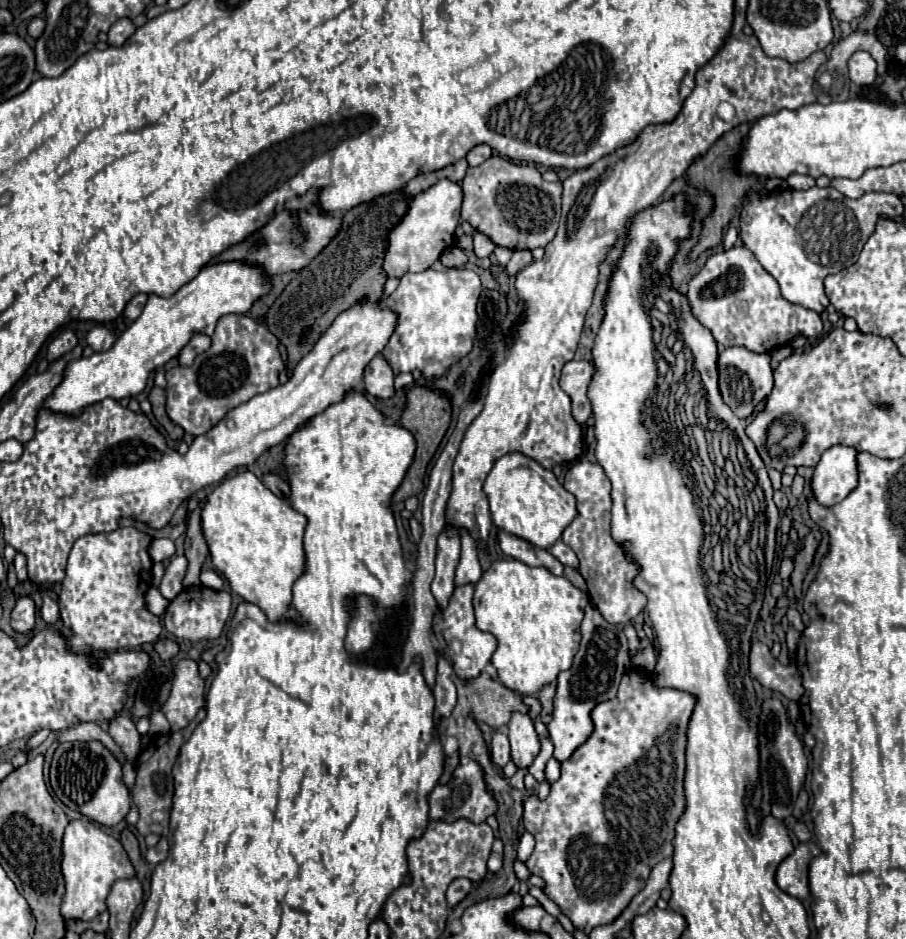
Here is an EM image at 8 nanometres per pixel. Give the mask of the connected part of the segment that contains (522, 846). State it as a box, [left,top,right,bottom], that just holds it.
[517,832,535,862]

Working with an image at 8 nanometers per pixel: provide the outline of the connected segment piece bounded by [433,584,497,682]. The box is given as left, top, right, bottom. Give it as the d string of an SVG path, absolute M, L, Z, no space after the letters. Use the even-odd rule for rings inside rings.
M473 584L455 588L449 606L433 616L433 634L439 640L439 648L443 648L445 656L453 660L453 670L463 682L477 678L483 672L483 668L491 662L493 652L497 650L497 638L489 632L481 632L475 626L471 598L473 598Z

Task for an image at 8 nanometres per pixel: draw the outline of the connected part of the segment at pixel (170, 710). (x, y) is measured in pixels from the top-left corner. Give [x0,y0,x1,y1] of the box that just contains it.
[161,660,205,730]

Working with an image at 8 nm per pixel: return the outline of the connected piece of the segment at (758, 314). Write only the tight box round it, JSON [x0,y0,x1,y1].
[687,246,823,354]

